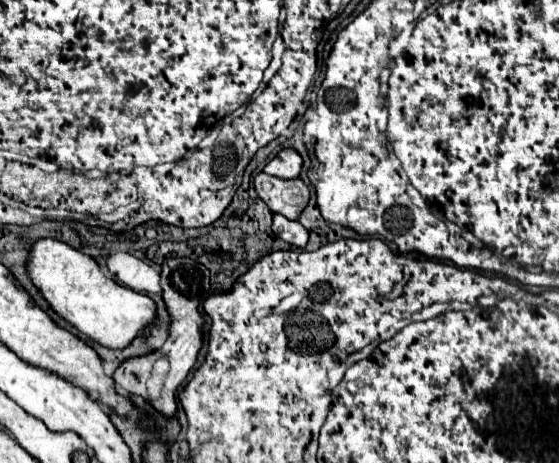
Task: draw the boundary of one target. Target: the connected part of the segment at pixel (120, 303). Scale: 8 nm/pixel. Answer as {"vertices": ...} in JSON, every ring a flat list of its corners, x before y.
{"vertices":[[56,238,34,242,26,258,26,272,50,308,100,346,124,350,158,318,156,302,150,296,118,284,102,272,100,264,92,256]]}

